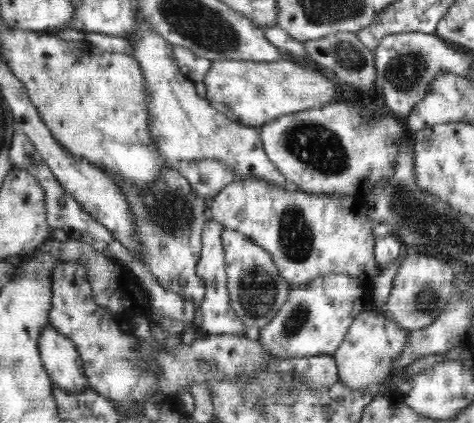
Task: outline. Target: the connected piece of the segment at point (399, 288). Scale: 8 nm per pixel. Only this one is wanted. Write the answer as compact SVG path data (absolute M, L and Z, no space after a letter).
M412 246L408 248L407 256L398 268L388 301L381 308L373 306L373 309L408 332L427 328L436 322L446 309L449 298L454 292L455 278L450 264L433 256L426 256Z

